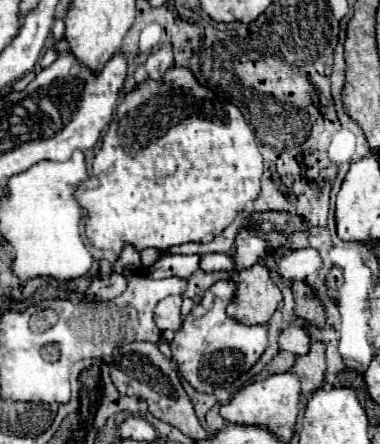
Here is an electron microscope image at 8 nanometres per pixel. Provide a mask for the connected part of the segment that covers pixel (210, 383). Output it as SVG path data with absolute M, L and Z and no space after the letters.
M217 281L203 297L199 305L191 309L185 317L181 329L171 341L173 359L179 373L195 387L199 393L213 393L217 387L229 387L235 377L247 373L267 347L267 329L261 325L241 325L227 317L225 305L233 301L235 293L233 281Z

